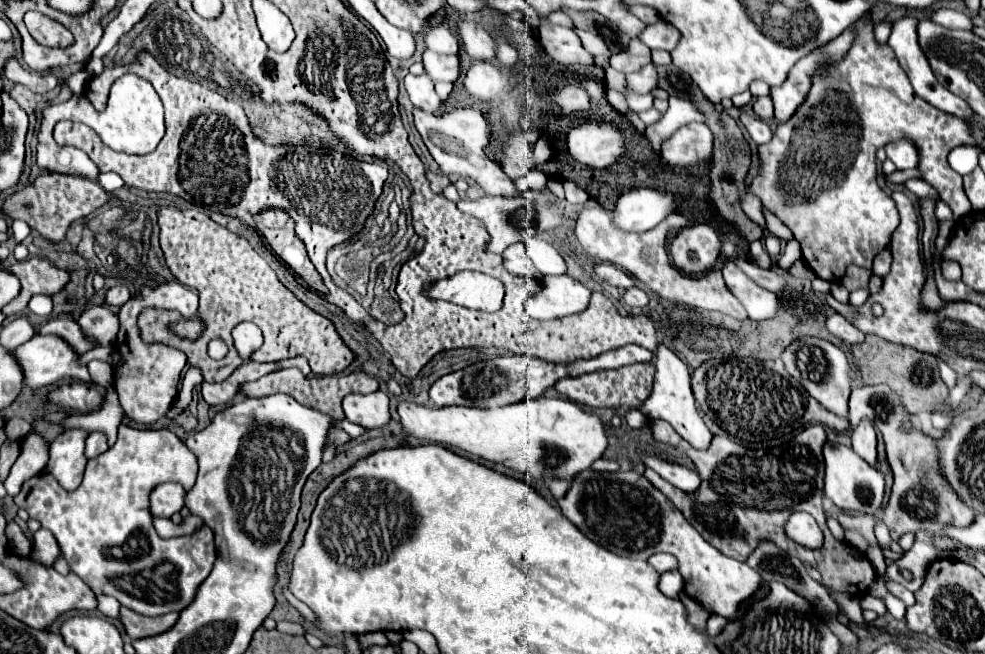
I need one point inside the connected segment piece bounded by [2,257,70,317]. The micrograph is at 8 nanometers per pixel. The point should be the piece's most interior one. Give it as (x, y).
(37, 275)

